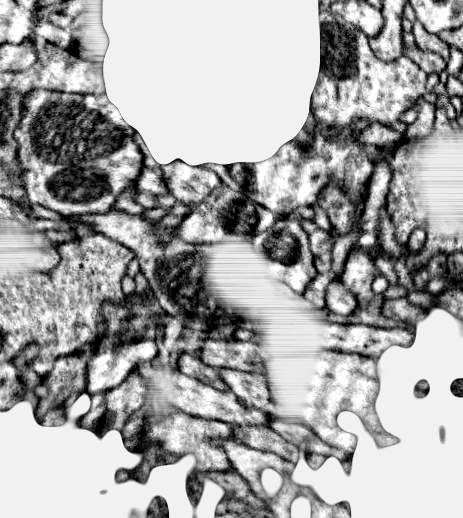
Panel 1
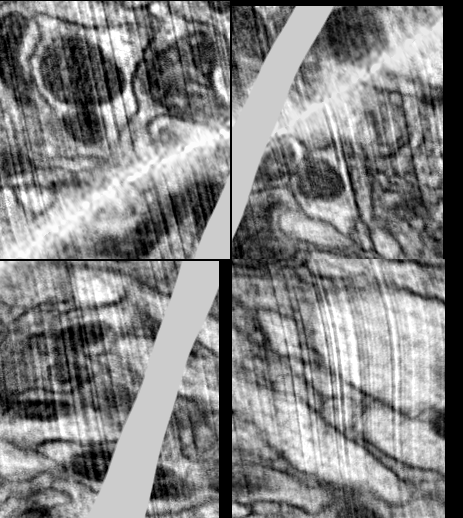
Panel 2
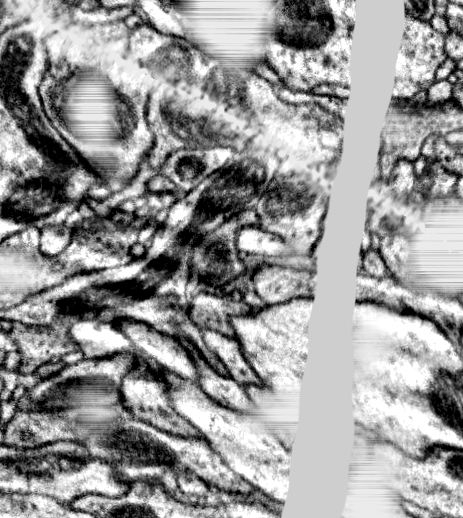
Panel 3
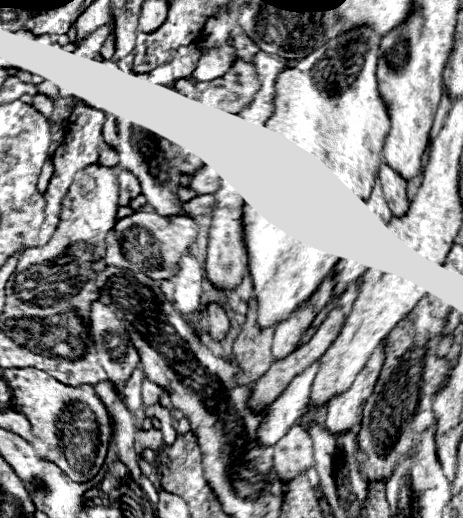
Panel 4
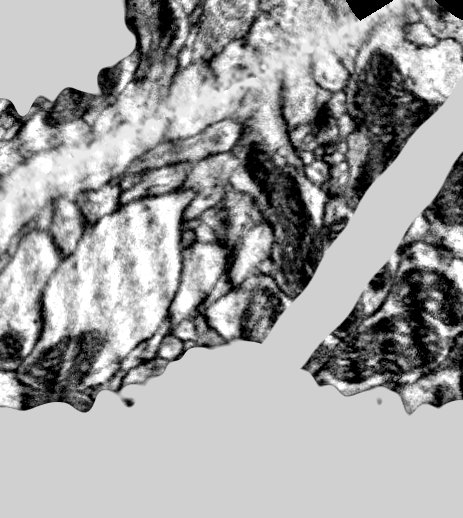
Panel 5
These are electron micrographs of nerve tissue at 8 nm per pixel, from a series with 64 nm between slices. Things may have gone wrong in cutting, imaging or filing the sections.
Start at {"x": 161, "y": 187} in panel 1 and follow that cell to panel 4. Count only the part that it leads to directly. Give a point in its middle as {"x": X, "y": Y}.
{"x": 133, "y": 394}

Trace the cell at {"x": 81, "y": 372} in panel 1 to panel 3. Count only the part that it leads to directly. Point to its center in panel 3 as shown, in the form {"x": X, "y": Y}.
{"x": 37, "y": 345}

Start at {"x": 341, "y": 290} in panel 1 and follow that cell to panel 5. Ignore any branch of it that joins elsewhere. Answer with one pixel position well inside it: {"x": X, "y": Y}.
{"x": 169, "y": 348}

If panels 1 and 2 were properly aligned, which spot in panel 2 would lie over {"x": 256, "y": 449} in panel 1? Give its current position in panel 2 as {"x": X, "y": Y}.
{"x": 283, "y": 400}

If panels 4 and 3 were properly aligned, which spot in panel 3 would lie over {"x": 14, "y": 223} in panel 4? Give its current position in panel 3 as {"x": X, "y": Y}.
{"x": 292, "y": 65}

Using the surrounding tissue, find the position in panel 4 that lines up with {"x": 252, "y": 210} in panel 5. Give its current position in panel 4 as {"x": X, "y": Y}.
{"x": 201, "y": 336}

